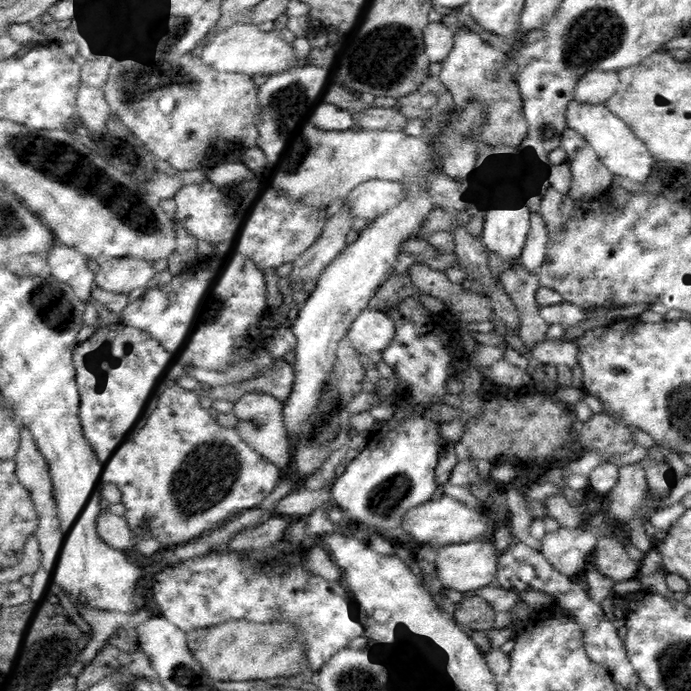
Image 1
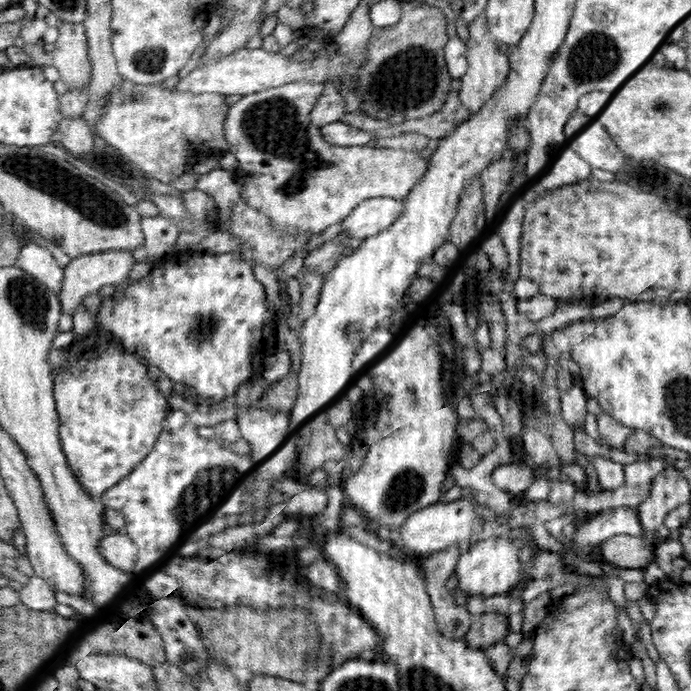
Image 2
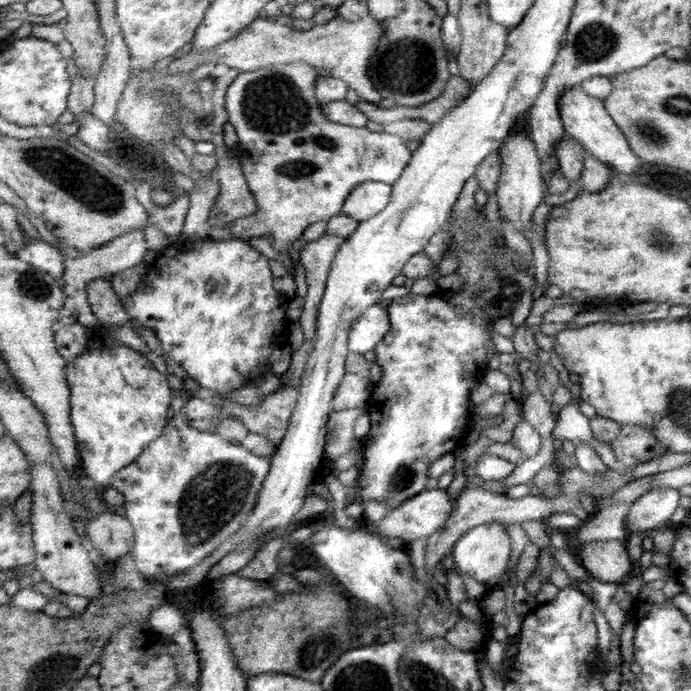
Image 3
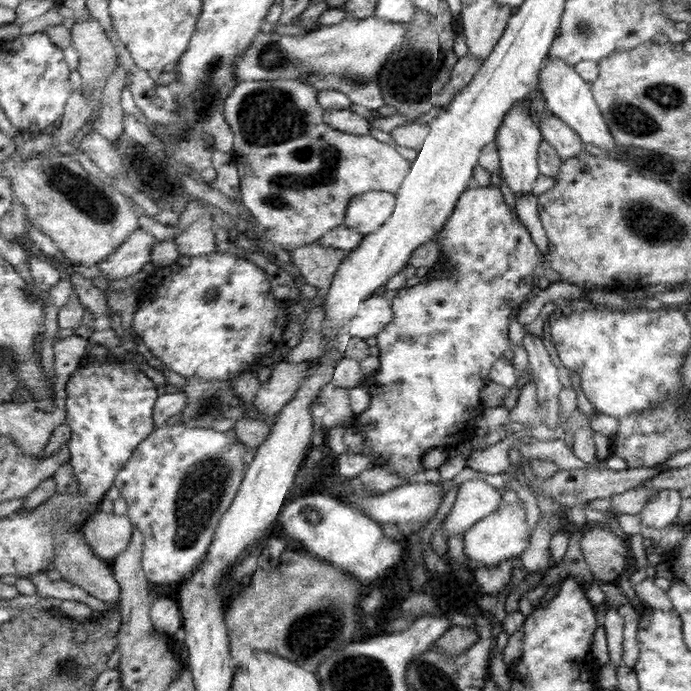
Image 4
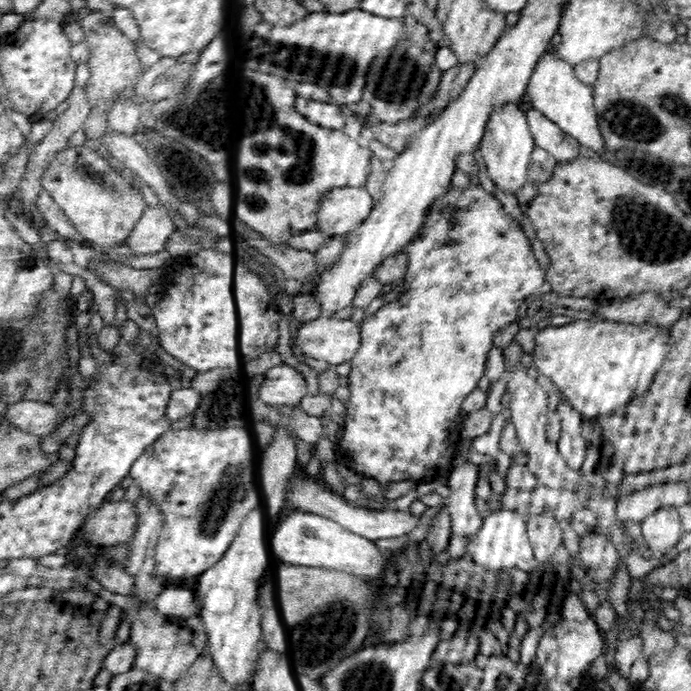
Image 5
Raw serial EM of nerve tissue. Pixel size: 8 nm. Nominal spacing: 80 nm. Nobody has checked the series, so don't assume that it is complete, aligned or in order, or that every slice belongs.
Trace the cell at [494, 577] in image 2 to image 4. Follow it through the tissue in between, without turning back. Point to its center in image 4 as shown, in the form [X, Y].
[507, 534]

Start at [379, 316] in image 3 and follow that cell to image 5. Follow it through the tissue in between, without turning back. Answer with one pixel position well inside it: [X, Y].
[328, 340]

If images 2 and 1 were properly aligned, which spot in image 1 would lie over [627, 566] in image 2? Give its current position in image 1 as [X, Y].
[610, 577]

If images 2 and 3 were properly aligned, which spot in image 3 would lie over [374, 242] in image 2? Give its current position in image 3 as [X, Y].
[376, 225]

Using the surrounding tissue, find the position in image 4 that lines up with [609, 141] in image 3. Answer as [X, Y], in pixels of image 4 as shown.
[598, 129]

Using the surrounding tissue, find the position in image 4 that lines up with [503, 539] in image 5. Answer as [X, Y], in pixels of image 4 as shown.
[508, 522]

